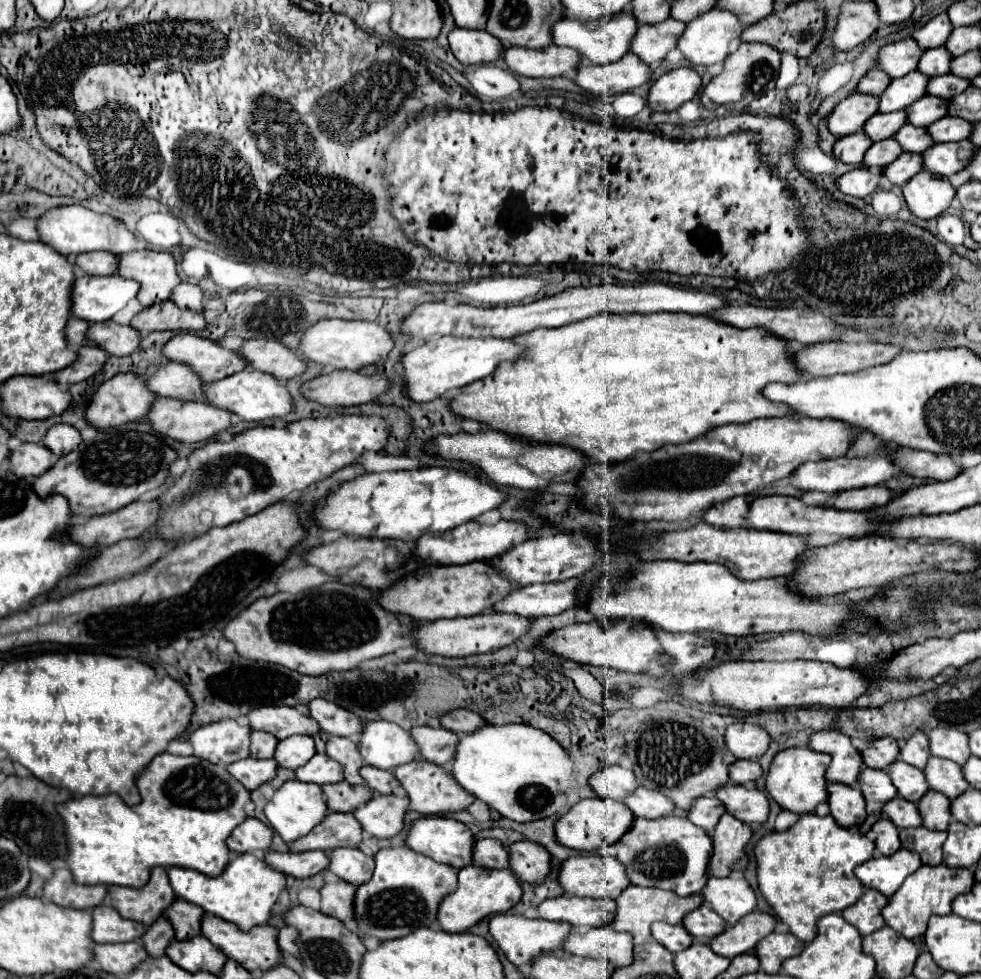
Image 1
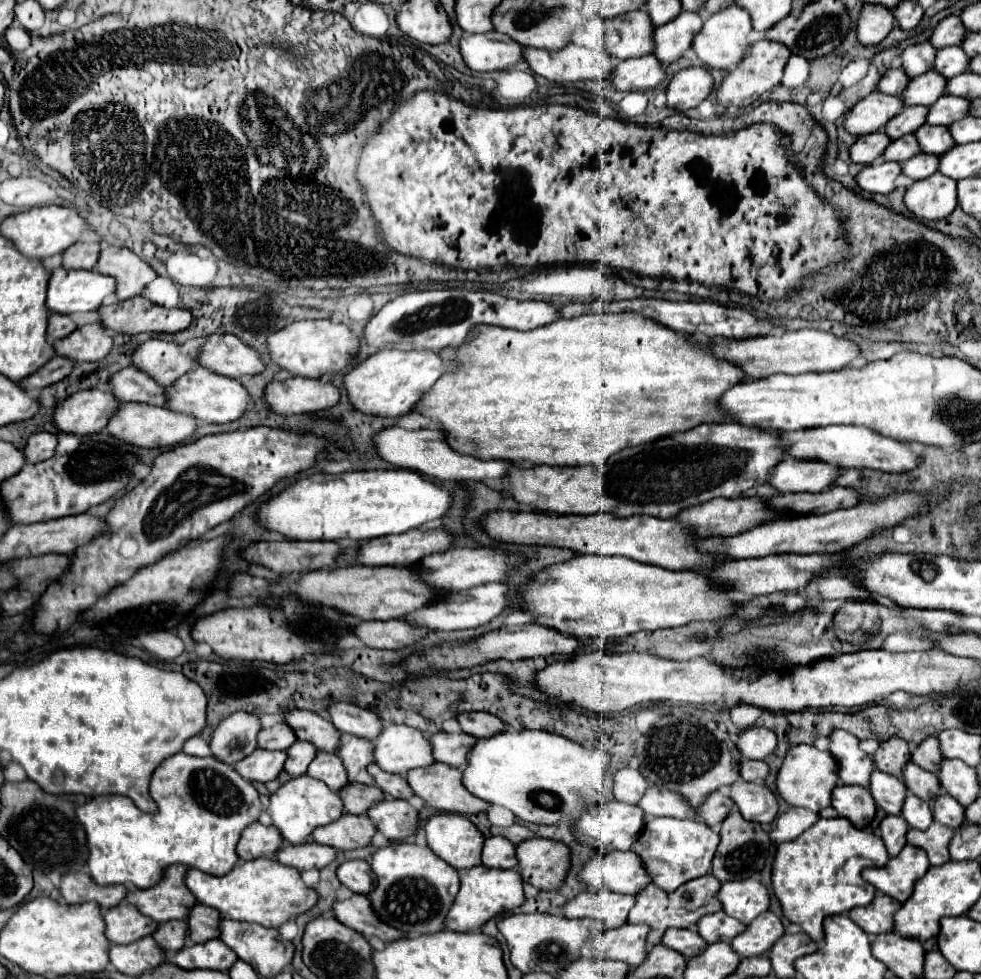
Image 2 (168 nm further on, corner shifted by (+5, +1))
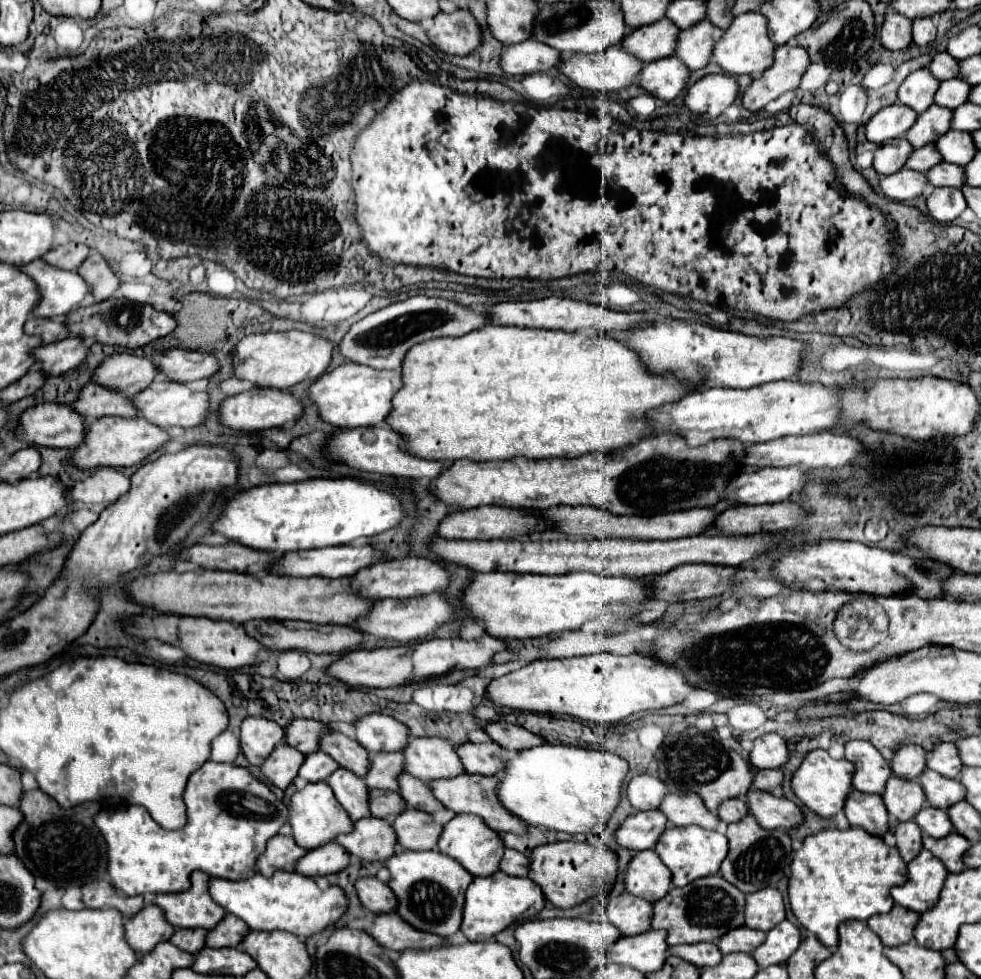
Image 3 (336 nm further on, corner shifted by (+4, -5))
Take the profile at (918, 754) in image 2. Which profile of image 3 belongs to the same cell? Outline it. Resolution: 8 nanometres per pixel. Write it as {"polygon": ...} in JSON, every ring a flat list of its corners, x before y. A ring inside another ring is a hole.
{"polygon":[[954,742,938,744,932,752,928,752,928,768,946,776,946,778,958,778,964,764,960,762,960,754,956,750]]}

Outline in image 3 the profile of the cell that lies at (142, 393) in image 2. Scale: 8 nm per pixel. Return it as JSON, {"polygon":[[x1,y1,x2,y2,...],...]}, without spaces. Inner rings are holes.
{"polygon":[[88,382,80,390,80,394,74,402,74,410,88,420,96,420,96,418,104,418,104,416,134,418,138,414,136,408,132,406,132,396,108,390,104,386,96,386,94,382]]}

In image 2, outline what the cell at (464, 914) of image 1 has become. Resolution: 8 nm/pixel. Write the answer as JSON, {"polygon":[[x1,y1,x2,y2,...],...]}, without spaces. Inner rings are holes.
{"polygon":[[483,864,473,866,473,868,461,872,461,888,459,888,455,902,451,904,451,908,447,912,445,928,455,930,455,932,479,930,487,920,521,906,523,900,525,900,523,880,517,870,495,870,495,868,487,868]]}

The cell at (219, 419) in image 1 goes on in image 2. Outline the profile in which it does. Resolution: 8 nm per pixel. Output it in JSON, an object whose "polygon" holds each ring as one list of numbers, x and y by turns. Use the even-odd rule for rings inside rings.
{"polygon":[[125,402,125,404,119,406,117,414,109,420,107,430,115,438,131,442,135,446,161,448,161,446,177,446,177,444,189,440,197,430,197,420,193,416,173,412,169,408,159,408,159,406,151,406,151,404,137,404,137,402]]}

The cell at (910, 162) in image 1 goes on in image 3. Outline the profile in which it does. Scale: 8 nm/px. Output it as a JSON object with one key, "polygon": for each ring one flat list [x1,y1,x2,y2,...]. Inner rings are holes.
{"polygon":[[942,162,940,166,930,168,926,176,932,186,948,186,948,188,962,188,964,186,964,168,960,168,958,164]]}

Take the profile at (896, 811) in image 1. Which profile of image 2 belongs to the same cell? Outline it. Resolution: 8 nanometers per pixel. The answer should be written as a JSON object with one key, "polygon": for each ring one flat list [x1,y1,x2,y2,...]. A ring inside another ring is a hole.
{"polygon":[[911,792,907,794,907,798,903,802,901,816,907,820,909,828,917,828,917,830,927,830,929,824,933,822,929,802,923,802,917,796,911,796]]}

